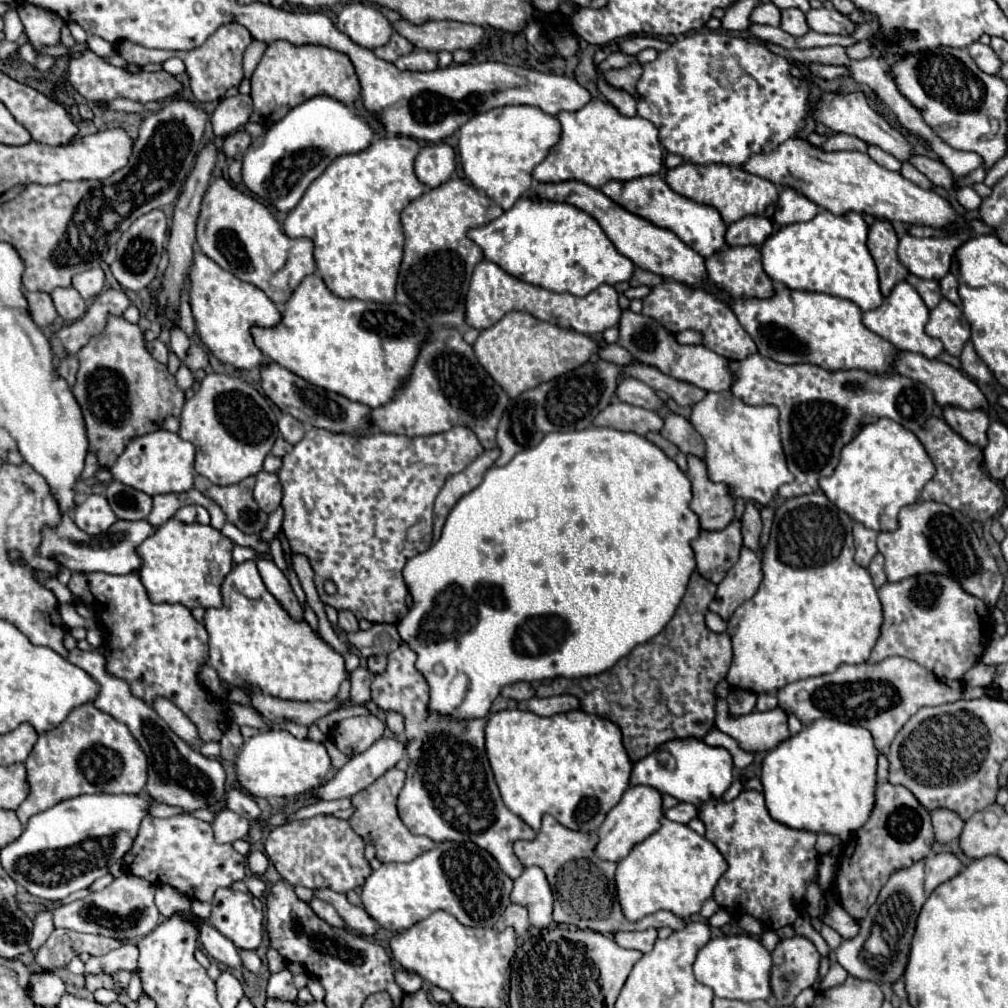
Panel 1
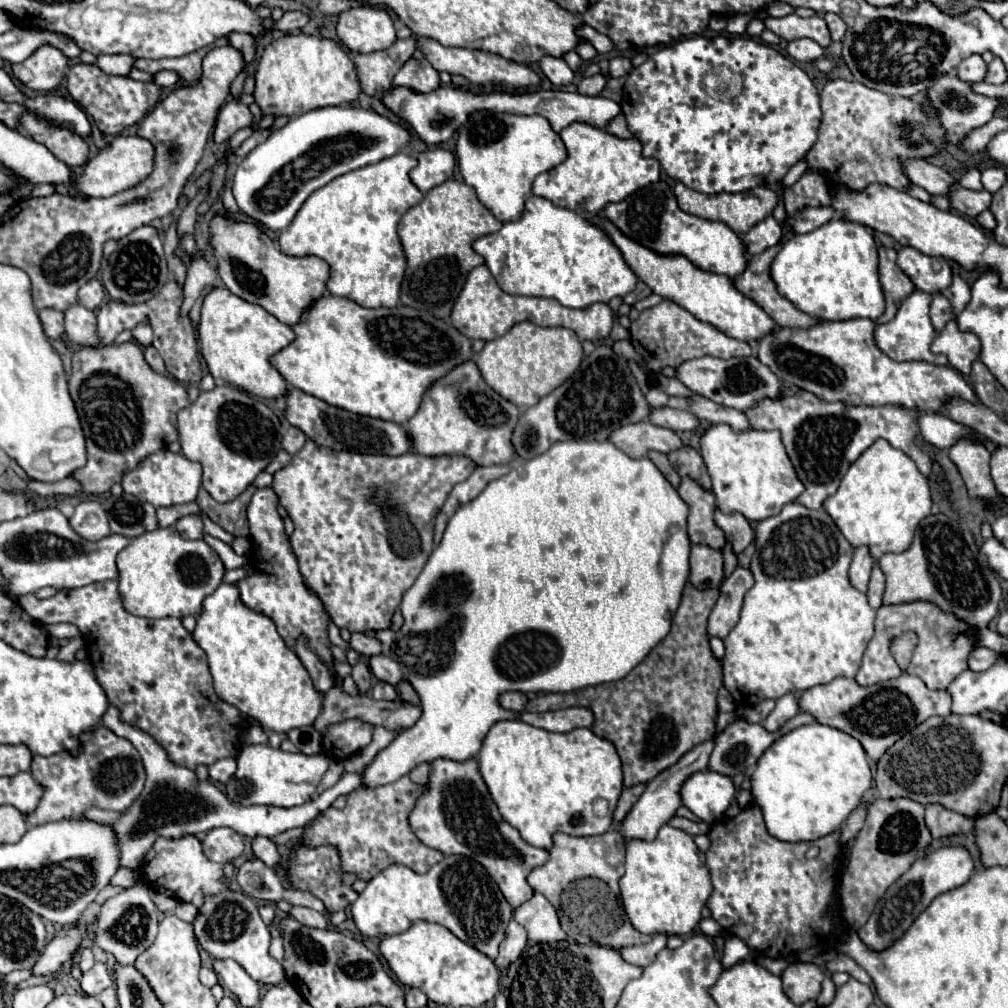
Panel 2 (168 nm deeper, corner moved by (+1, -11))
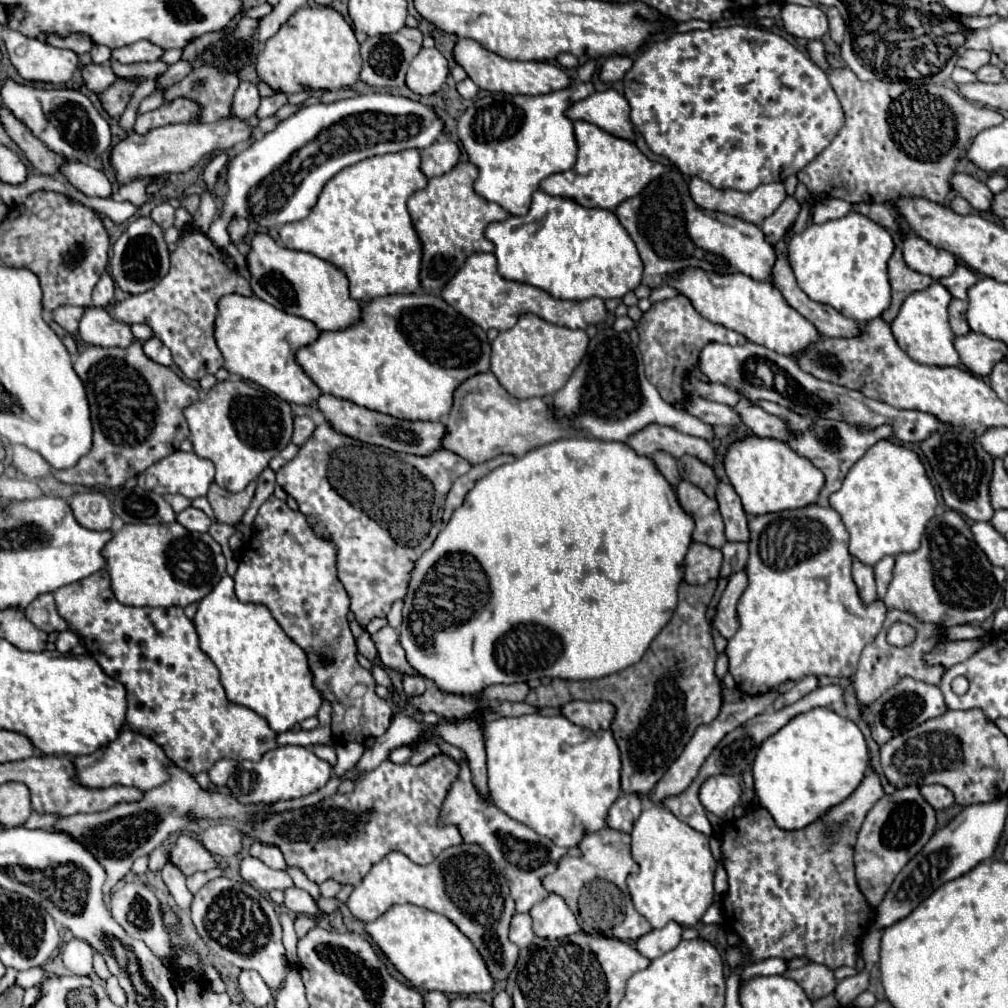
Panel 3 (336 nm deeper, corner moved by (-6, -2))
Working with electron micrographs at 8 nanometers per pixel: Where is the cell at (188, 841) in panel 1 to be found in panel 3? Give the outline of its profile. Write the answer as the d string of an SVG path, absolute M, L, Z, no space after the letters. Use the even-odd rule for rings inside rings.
M179 835L169 861L177 865L185 875L193 875L195 871L207 871L215 867L213 855L191 835Z

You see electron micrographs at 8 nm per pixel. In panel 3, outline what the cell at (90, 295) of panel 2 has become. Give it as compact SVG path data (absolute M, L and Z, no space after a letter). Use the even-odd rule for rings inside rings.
M103 273L99 283L93 289L93 305L95 307L107 307L109 303L113 303L113 291L115 291L115 283L113 283L111 275Z

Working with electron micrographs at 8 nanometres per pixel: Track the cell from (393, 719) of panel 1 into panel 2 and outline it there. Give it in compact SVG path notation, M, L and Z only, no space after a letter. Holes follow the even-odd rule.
M334 678L332 688L330 688L330 696L324 698L324 710L322 710L322 714L316 718L314 728L316 728L320 734L324 734L332 724L338 724L340 720L358 718L358 720L364 720L364 722L374 724L374 726L384 726L386 730L392 730L392 732L402 732L402 730L412 728L412 726L416 724L416 720L420 718L420 714L422 714L420 706L410 706L410 704L396 702L396 700L394 700L394 702L378 702L378 700L374 700L374 698L364 698L364 696L352 698L352 696L348 696L348 694L342 690L342 686L340 686L340 684L336 682L336 678Z

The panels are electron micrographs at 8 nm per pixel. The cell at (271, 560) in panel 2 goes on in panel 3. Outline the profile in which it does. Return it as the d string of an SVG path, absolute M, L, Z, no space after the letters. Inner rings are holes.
M275 495L261 505L253 529L233 575L237 599L265 605L293 643L305 651L313 685L333 707L331 731L337 741L365 743L369 737L383 735L393 719L393 709L377 697L371 671L357 663L359 651L347 621L349 597L337 577L337 547L329 537L317 535L301 511L293 511ZM357 683L367 685L363 697L351 695Z

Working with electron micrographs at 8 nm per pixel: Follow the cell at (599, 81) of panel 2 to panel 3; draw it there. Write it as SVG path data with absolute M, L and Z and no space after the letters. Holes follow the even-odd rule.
M575 81L575 85L553 91L547 95L537 95L537 97L527 97L527 95L485 95L477 99L459 119L457 123L457 133L459 139L469 155L469 161L479 167L479 177L475 181L475 191L483 195L487 201L499 203L505 211L511 215L525 215L529 211L531 195L539 189L539 183L555 173L569 171L575 165L577 157L577 143L573 135L573 121L567 119L567 107L571 103L585 99L587 95L593 93L591 83L581 83Z

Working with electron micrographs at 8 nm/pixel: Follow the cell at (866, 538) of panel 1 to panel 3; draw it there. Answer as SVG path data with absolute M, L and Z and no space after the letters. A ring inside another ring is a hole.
M853 559L853 581L855 581L859 597L861 597L861 601L865 605L869 605L869 603L873 603L877 599L875 579L873 579L873 567L863 565L861 561Z

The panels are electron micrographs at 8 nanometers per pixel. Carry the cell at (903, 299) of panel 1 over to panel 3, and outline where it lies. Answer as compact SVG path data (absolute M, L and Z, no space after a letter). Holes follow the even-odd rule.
M933 283L923 291L911 293L903 307L901 313L897 315L897 319L891 323L891 331L899 343L899 347L917 363L923 365L937 365L937 367L957 367L961 365L959 353L953 347L953 331L949 327L949 301L951 301L951 293L941 285L941 283Z

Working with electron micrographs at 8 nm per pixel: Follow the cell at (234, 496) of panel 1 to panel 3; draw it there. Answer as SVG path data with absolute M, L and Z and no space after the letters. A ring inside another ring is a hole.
M211 483L207 499L209 499L211 509L215 513L215 521L217 523L227 523L227 525L239 523L243 513L249 507L253 495L255 495L255 485L257 483L249 483L243 491L231 493L227 489L221 489L217 483Z

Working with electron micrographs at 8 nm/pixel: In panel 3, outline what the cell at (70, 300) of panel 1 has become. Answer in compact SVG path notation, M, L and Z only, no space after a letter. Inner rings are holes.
M89 307L79 323L79 335L85 343L97 347L129 347L133 333L129 325L113 319L105 309Z

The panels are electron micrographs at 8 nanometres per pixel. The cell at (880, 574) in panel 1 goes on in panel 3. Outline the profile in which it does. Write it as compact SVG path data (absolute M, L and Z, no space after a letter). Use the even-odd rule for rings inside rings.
M883 557L883 559L881 559L879 563L875 563L875 567L873 567L875 581L877 581L877 595L879 595L879 599L883 599L885 593L887 593L889 581L891 581L891 577L893 577L893 563L895 563L893 557Z

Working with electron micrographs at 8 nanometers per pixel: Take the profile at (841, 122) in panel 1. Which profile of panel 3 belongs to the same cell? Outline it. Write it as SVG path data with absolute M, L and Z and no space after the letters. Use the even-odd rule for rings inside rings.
M955 173L951 183L953 183L953 191L957 195L965 197L977 211L991 211L993 193L989 191L989 187L985 183L977 181L965 173Z

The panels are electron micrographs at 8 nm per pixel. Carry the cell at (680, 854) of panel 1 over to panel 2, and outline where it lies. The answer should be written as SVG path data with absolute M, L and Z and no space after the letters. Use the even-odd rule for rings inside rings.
M664 824L654 842L632 840L626 844L626 872L620 878L620 894L626 916L642 934L690 934L706 900L712 894L712 880L706 854L700 852L690 834Z

